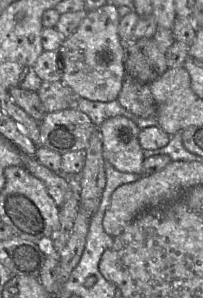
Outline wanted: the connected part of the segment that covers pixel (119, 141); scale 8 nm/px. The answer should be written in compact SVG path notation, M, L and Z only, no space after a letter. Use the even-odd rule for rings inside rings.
M116 116L105 120L99 126L99 130L102 134L103 157L105 162L109 162L119 172L141 173L145 160L145 151L139 143L138 136L141 128L137 123L126 116Z

